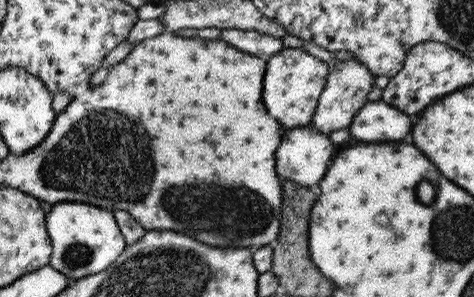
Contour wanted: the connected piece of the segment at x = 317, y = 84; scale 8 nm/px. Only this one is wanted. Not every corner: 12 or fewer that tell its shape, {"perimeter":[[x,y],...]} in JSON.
{"perimeter":[[302,48],[266,61],[261,97],[287,129],[310,124],[326,63]]}

